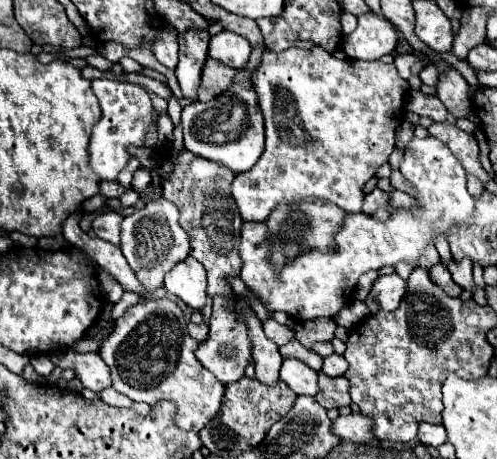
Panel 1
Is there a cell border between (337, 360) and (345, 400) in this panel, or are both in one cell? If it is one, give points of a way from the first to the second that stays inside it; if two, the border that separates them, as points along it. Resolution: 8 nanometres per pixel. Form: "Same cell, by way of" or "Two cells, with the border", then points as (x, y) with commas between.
Two cells, with the border (320, 371), (323, 371), (327, 376), (331, 376), (332, 378), (338, 378), (339, 376), (345, 375)

